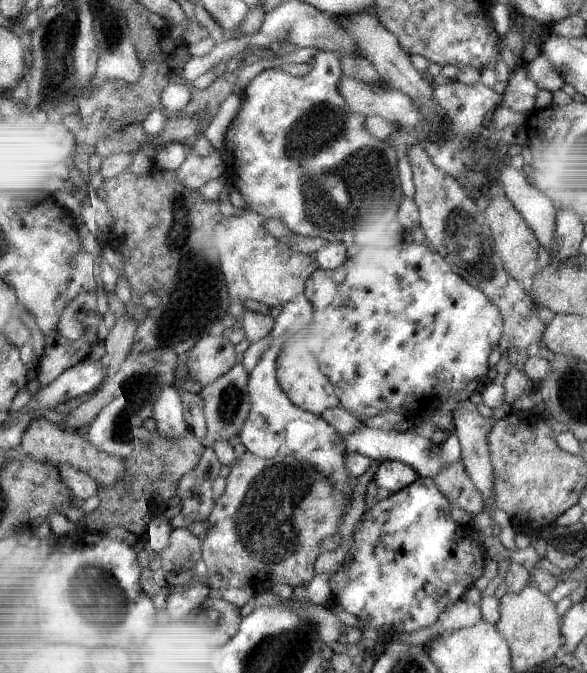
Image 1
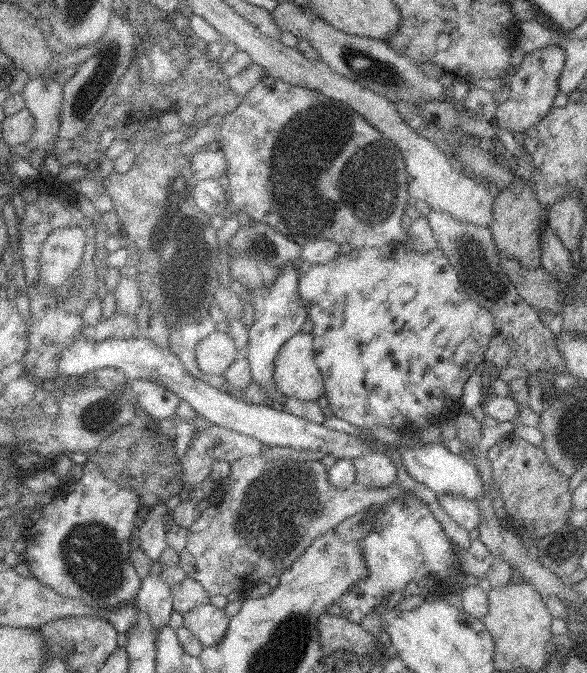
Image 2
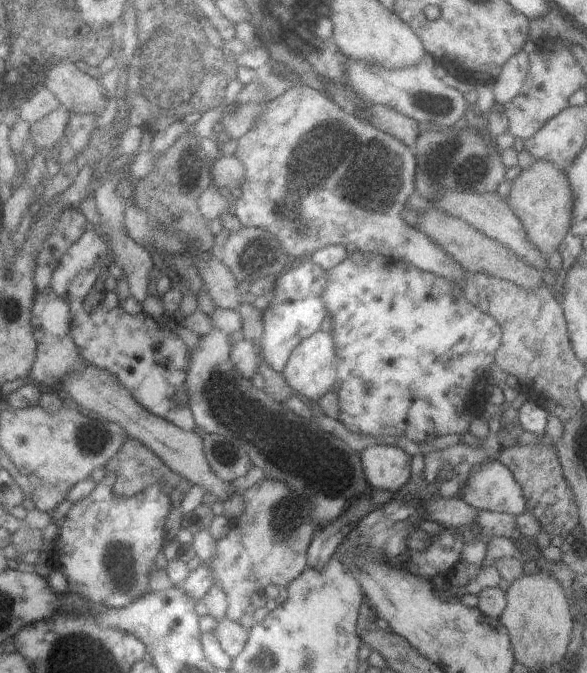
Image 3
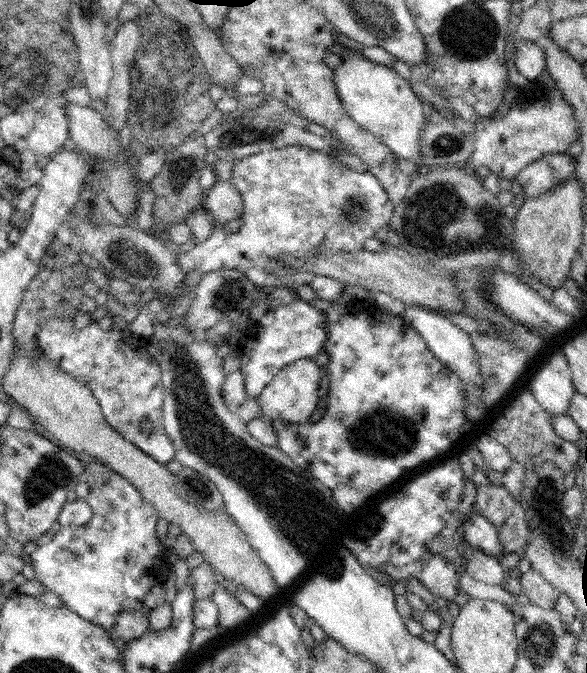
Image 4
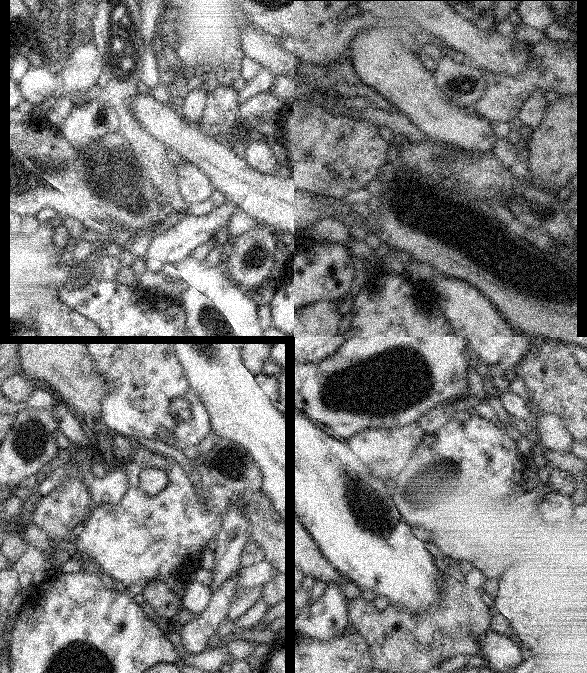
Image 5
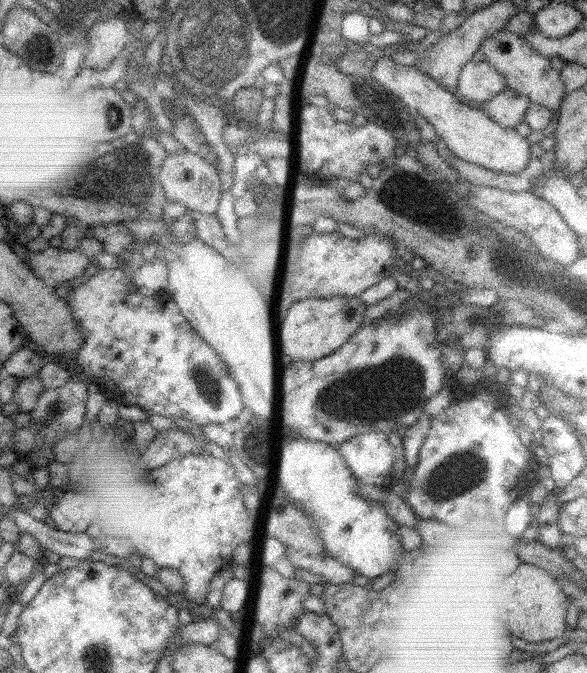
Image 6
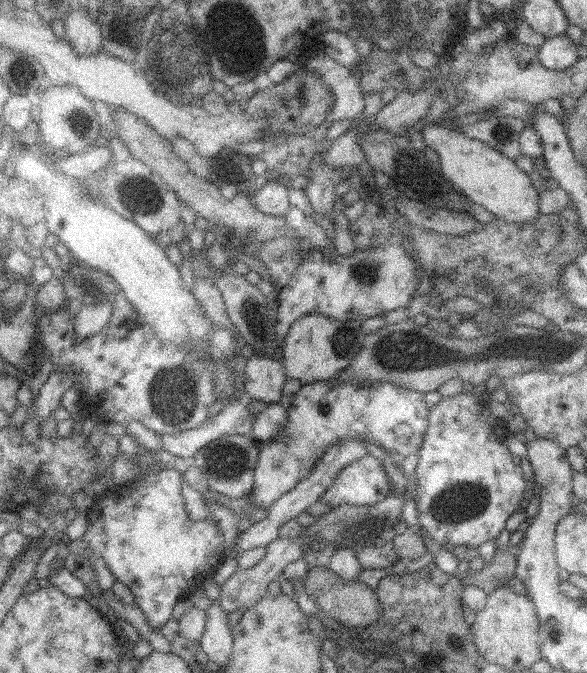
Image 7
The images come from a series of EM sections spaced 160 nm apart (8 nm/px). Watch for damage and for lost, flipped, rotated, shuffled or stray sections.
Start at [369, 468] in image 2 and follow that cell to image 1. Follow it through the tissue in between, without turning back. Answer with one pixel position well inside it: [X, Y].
[394, 476]

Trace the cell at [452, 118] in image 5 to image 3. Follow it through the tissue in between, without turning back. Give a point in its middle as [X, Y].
[363, 28]

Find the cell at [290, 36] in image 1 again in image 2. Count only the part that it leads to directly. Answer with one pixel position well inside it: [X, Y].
[375, 64]

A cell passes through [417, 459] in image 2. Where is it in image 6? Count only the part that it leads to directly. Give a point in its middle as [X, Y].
[583, 517]

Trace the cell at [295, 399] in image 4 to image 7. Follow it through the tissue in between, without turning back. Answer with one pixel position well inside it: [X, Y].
[316, 349]

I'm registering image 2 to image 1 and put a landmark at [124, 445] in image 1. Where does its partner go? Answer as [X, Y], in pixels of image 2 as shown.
[110, 420]

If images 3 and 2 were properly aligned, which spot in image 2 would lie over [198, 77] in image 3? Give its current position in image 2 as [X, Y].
[197, 65]

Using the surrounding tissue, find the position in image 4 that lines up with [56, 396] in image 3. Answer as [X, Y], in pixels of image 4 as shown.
[28, 421]

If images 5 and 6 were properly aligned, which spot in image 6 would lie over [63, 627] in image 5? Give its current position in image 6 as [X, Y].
[76, 615]

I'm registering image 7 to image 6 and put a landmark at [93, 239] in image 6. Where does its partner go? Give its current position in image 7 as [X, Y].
[58, 262]

